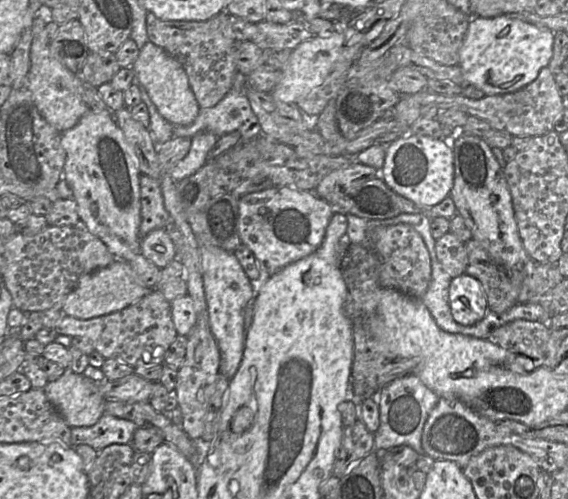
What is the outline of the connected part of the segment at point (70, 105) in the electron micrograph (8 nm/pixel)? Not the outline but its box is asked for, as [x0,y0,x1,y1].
[26,18,89,133]

